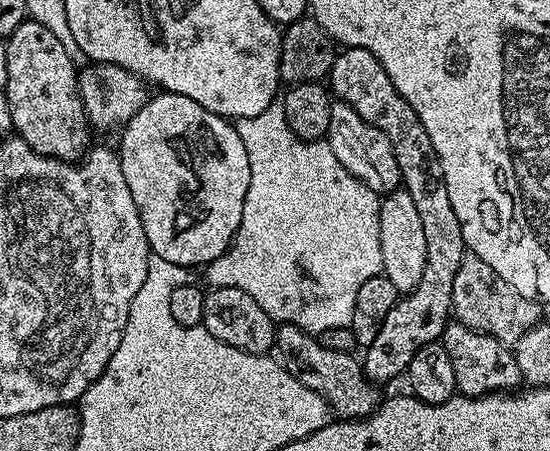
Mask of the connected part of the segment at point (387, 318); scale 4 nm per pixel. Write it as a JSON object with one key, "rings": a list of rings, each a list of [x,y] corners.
{"rings":[[[343,48],[337,54],[330,68],[328,88],[337,100],[346,101],[364,123],[372,123],[394,145],[394,154],[400,163],[401,184],[412,195],[416,203],[416,212],[420,215],[420,224],[424,227],[424,247],[426,248],[426,266],[420,283],[411,293],[399,296],[398,302],[384,315],[384,323],[376,335],[365,346],[366,357],[361,358],[362,369],[366,377],[375,383],[401,378],[412,355],[428,343],[438,341],[446,326],[452,320],[452,282],[456,279],[456,270],[460,268],[460,259],[467,253],[464,231],[460,231],[460,219],[452,211],[452,199],[448,199],[446,180],[442,178],[442,166],[434,156],[432,139],[424,131],[424,123],[412,111],[408,99],[396,91],[388,71],[380,67],[376,55],[367,49]]]}

